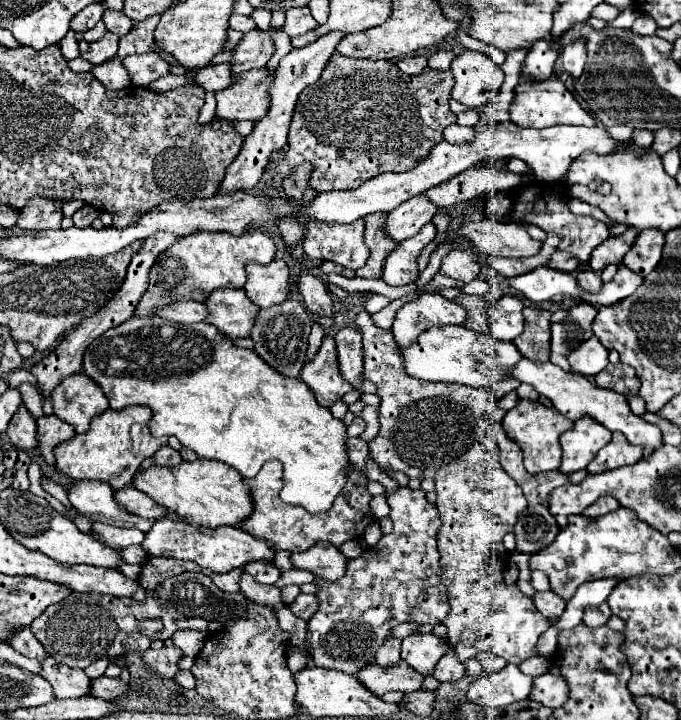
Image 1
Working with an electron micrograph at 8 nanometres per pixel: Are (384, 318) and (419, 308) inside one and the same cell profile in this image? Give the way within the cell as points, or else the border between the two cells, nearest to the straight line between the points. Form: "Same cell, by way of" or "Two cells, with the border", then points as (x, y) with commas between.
Two cells, with the border (391, 329), (397, 310), (400, 310), (401, 306), (405, 302), (415, 299), (419, 295), (419, 293)

